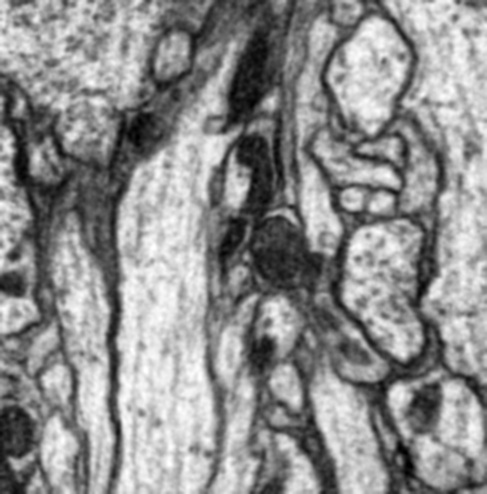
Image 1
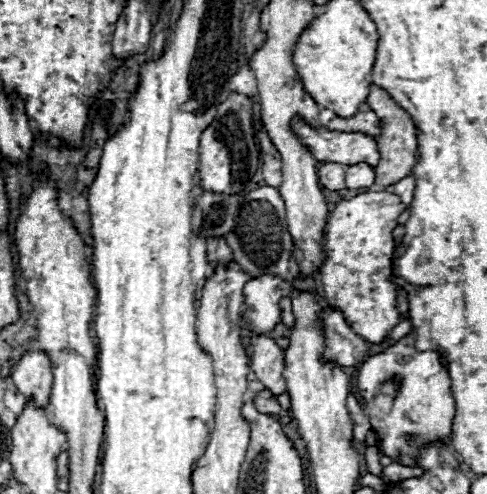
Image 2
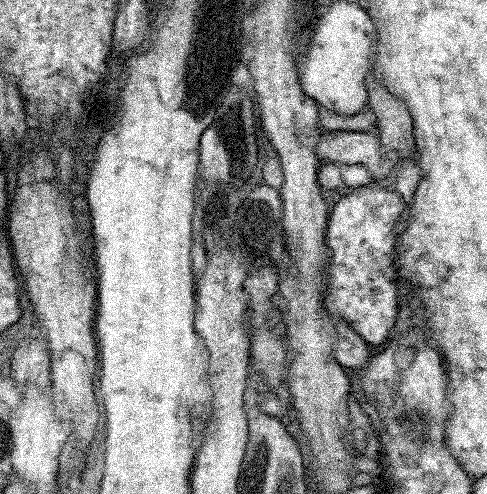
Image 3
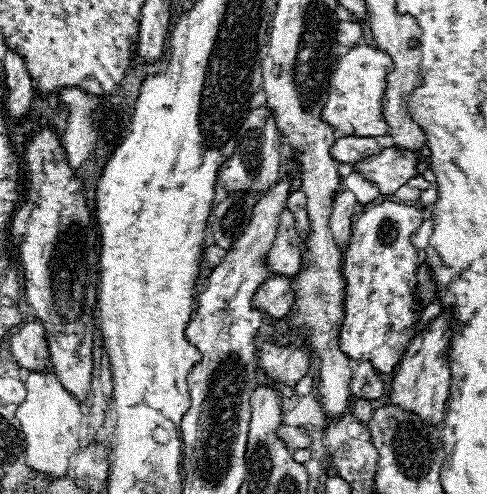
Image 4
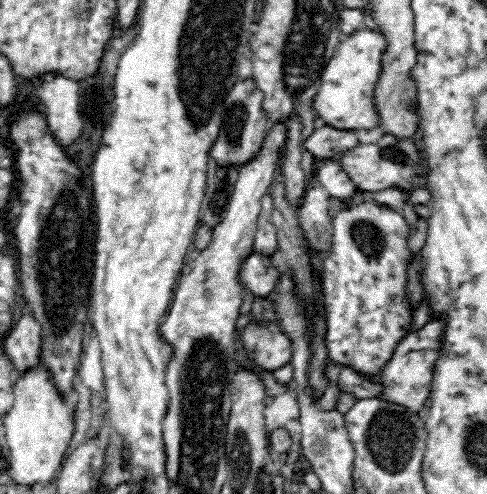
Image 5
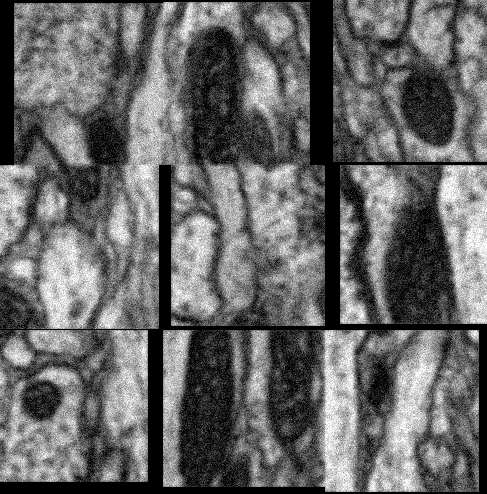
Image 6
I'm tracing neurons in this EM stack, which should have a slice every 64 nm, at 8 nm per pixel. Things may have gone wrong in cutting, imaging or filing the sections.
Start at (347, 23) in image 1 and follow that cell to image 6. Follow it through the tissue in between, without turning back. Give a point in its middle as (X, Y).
(185, 202)

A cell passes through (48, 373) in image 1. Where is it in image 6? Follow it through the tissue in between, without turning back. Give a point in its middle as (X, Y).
(52, 202)

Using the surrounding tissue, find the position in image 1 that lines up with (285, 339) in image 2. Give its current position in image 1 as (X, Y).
(301, 350)

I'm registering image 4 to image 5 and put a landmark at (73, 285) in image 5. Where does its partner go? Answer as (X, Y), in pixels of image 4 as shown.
(80, 286)

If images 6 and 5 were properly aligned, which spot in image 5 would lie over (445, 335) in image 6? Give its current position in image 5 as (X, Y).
(285, 144)

